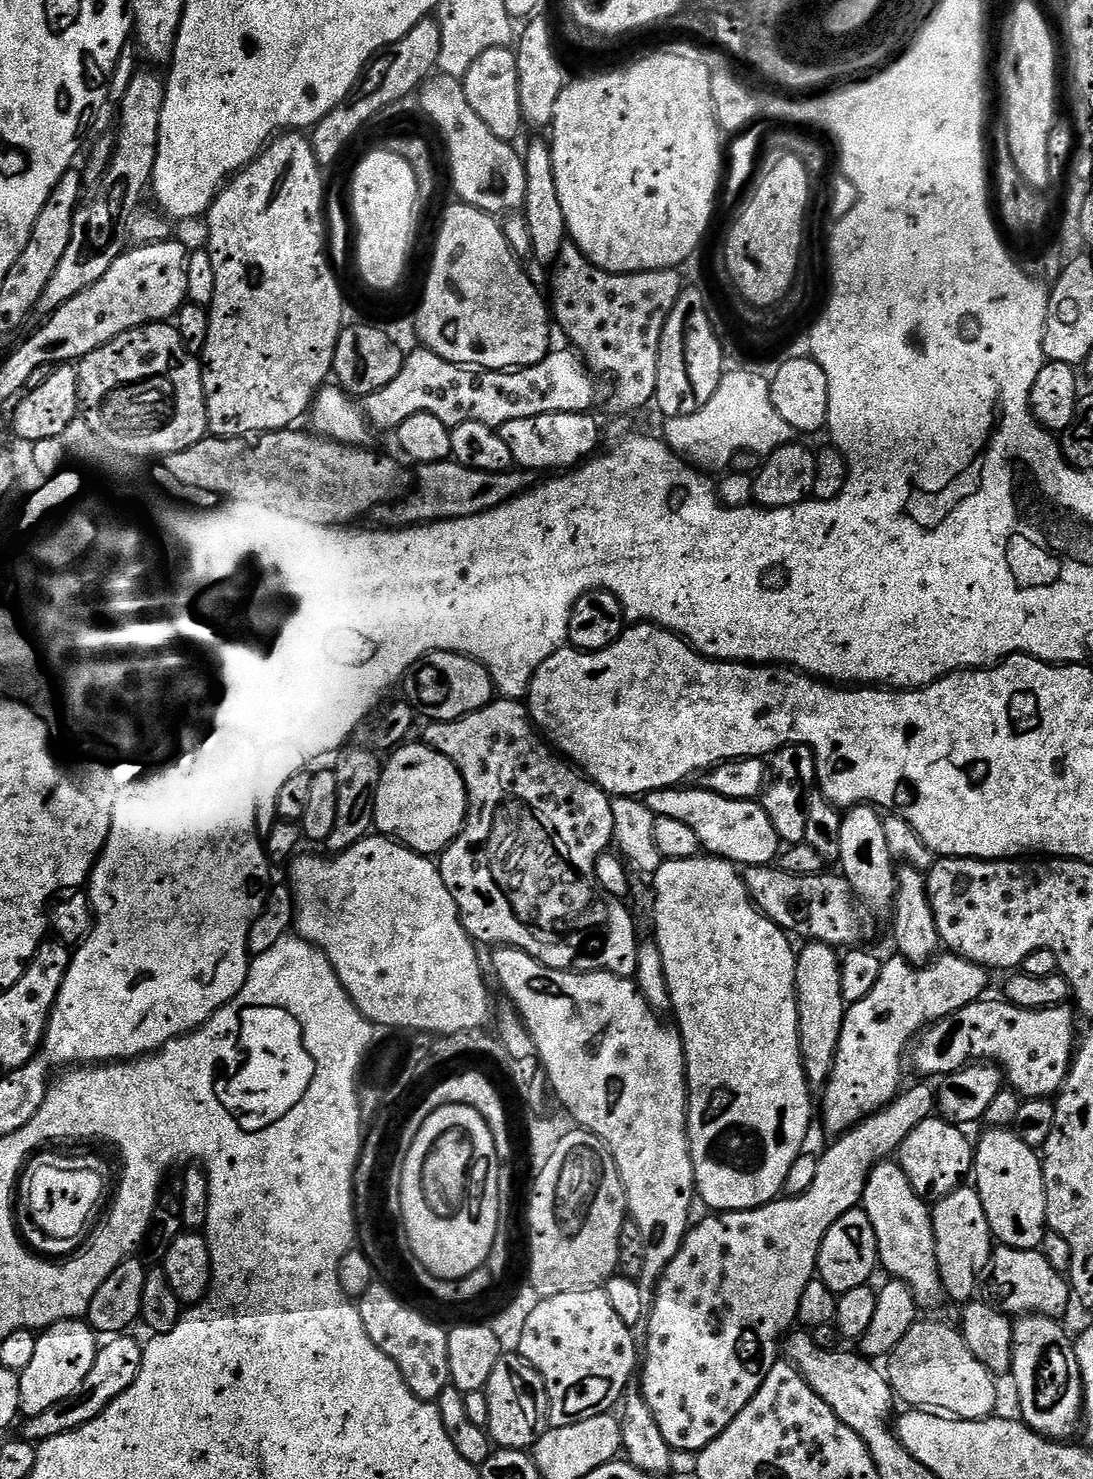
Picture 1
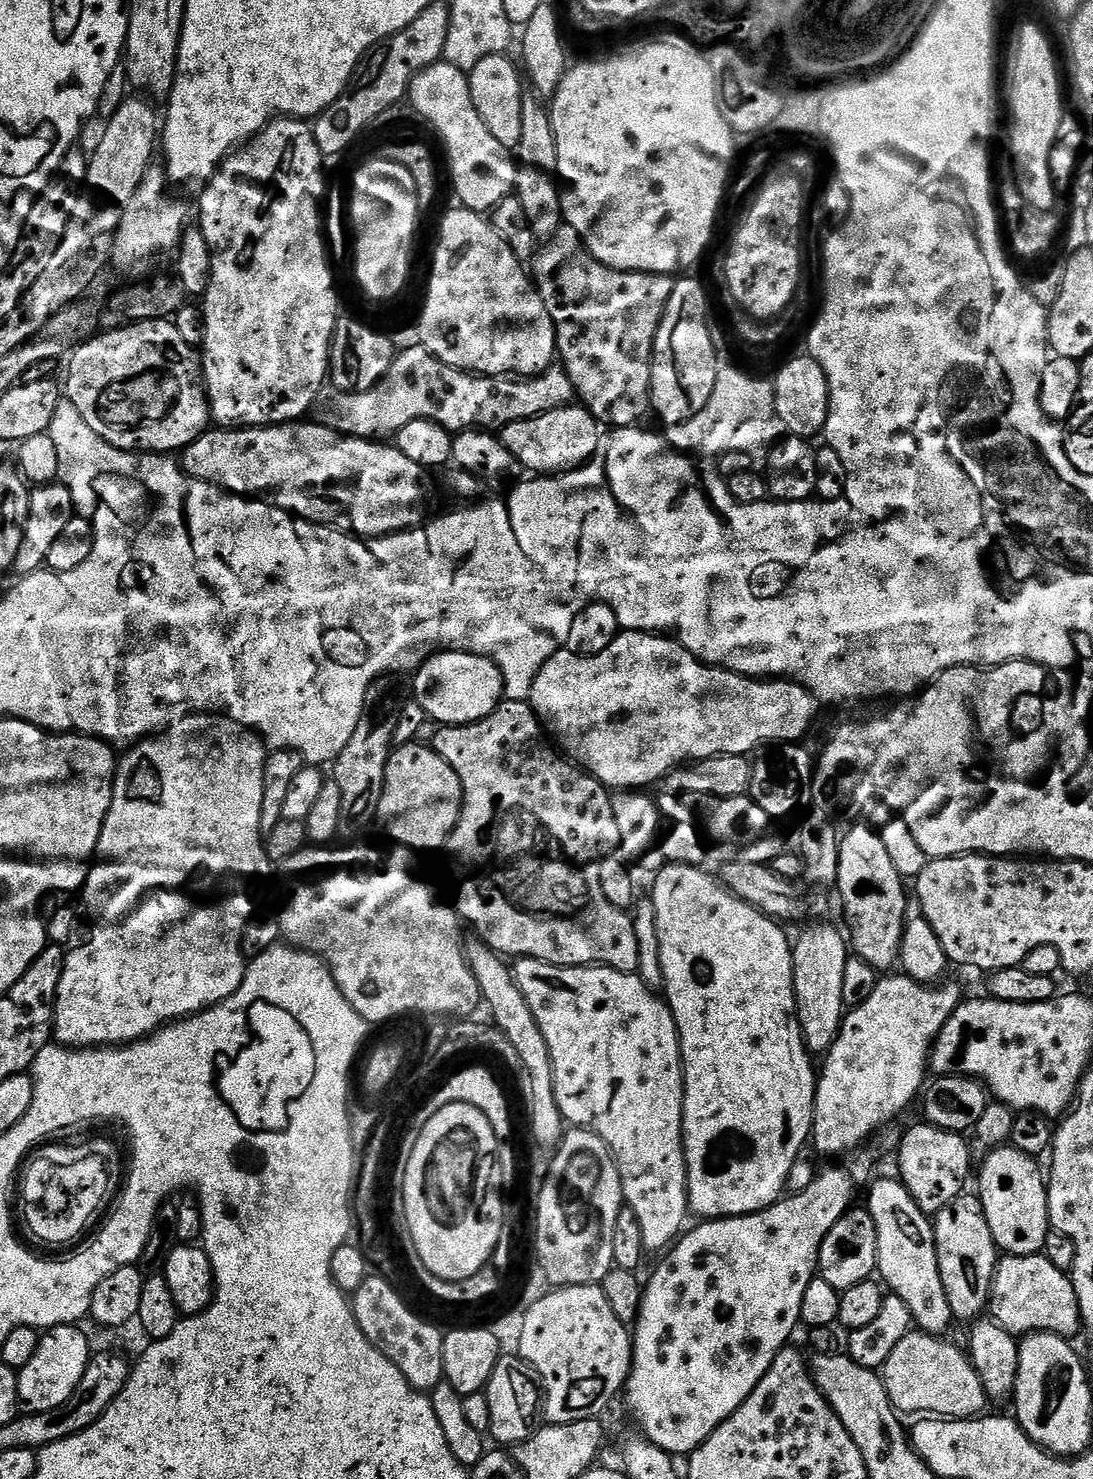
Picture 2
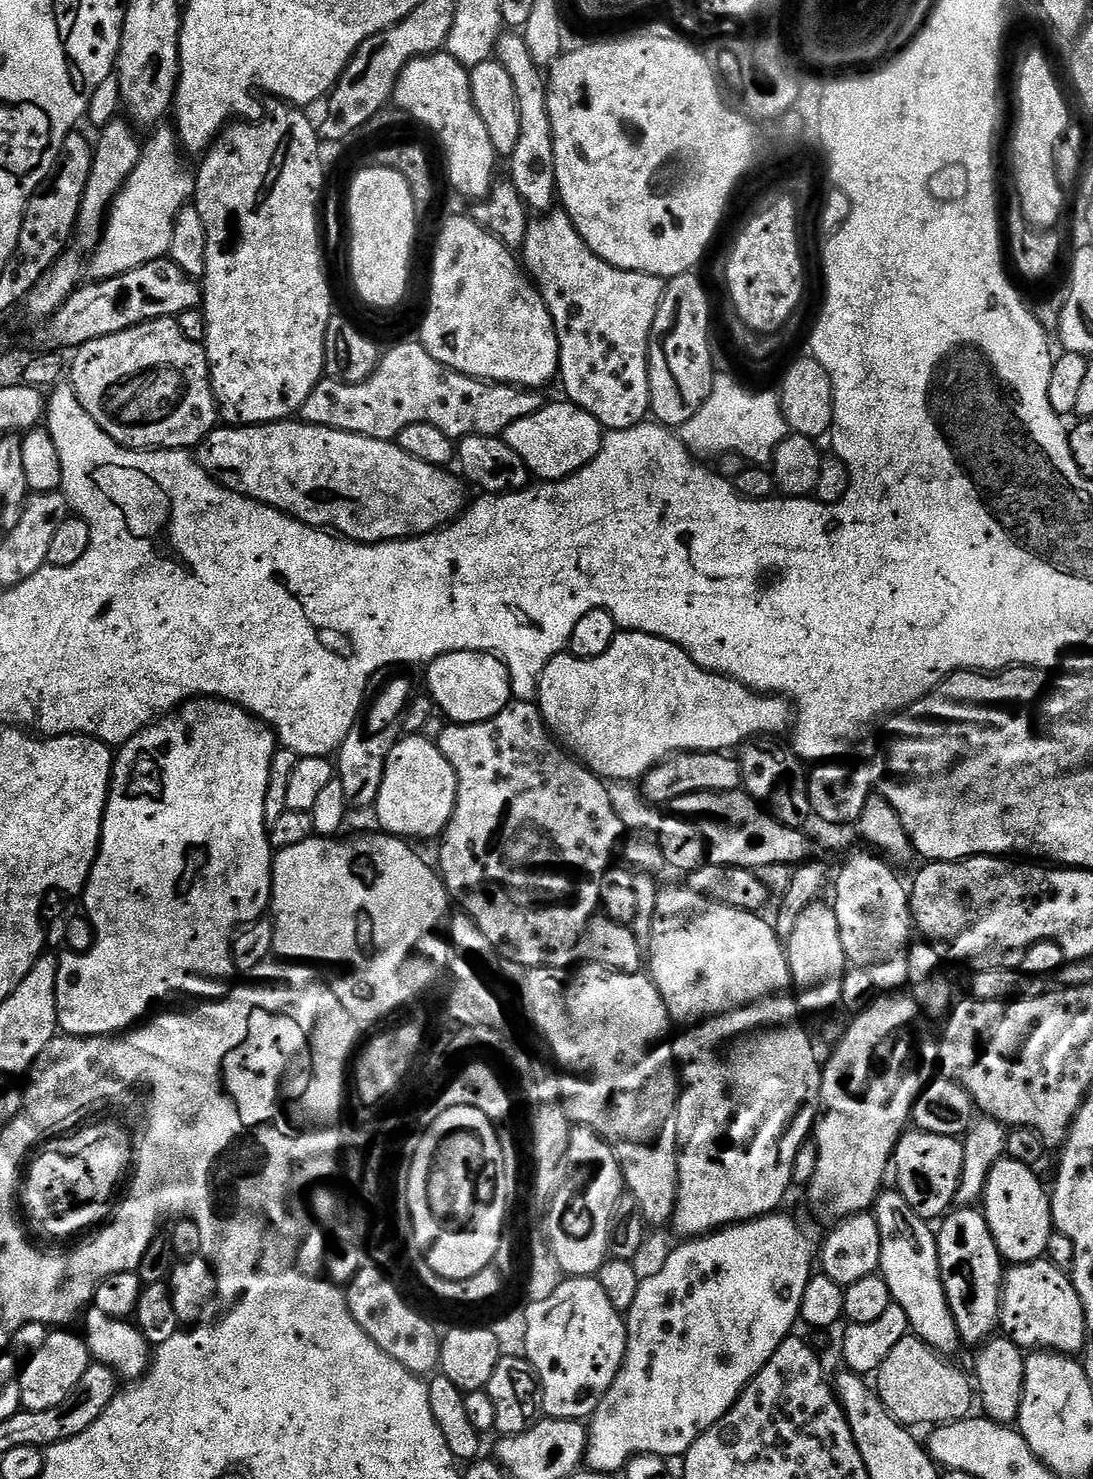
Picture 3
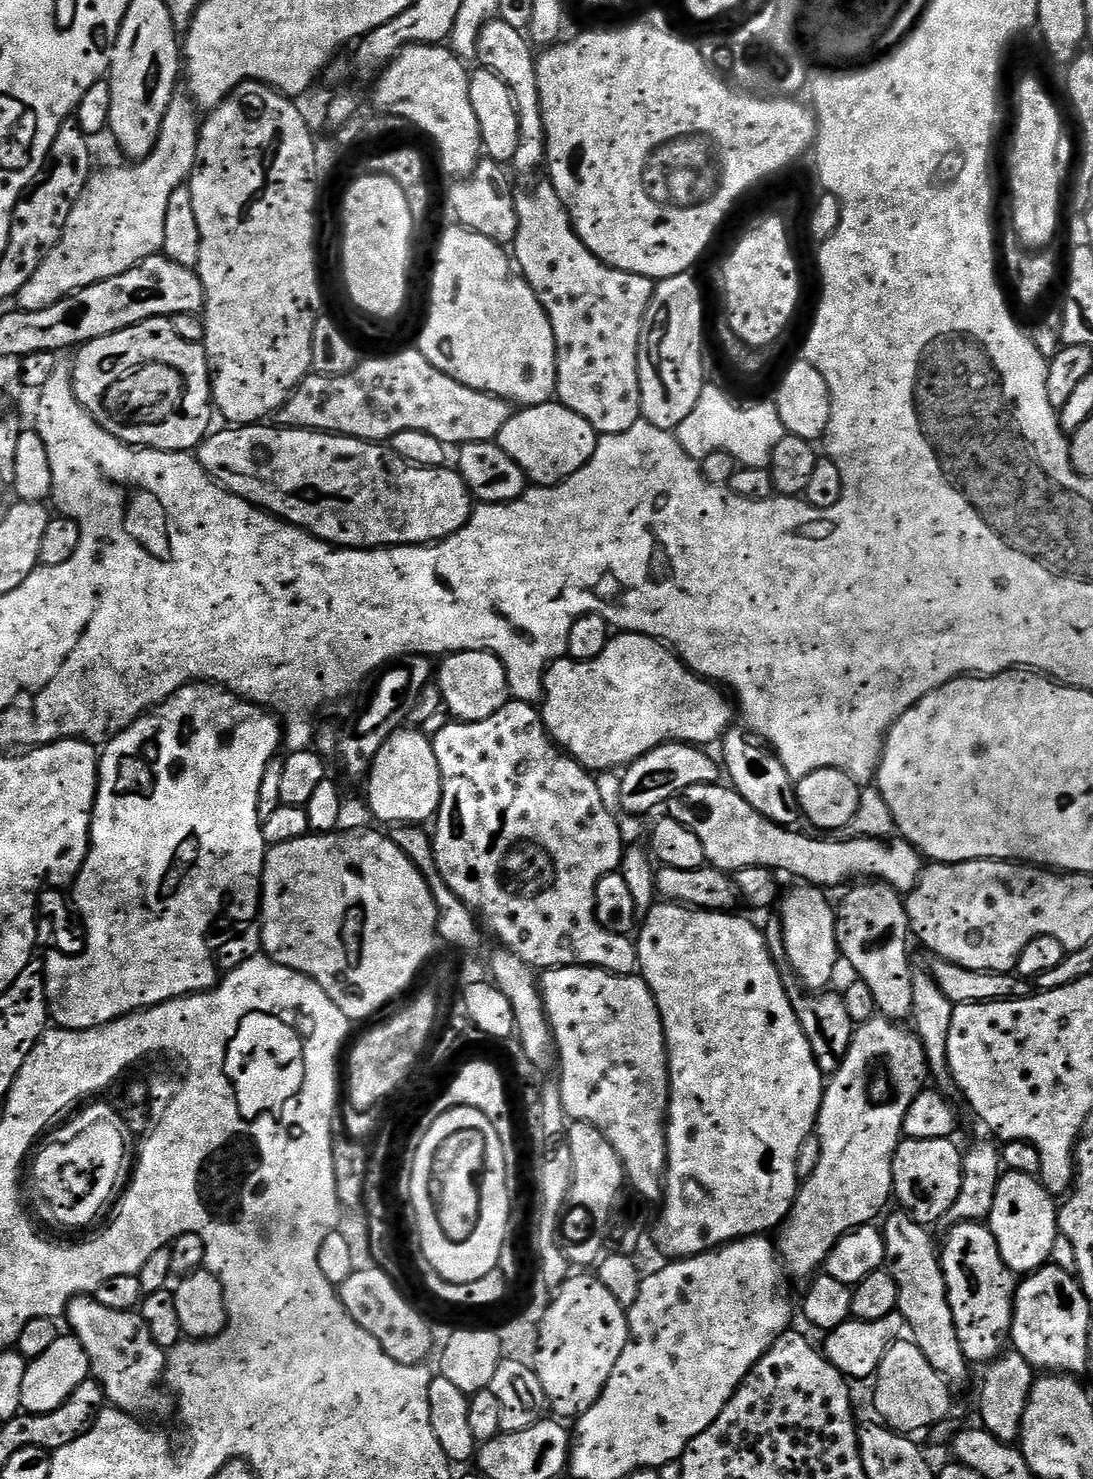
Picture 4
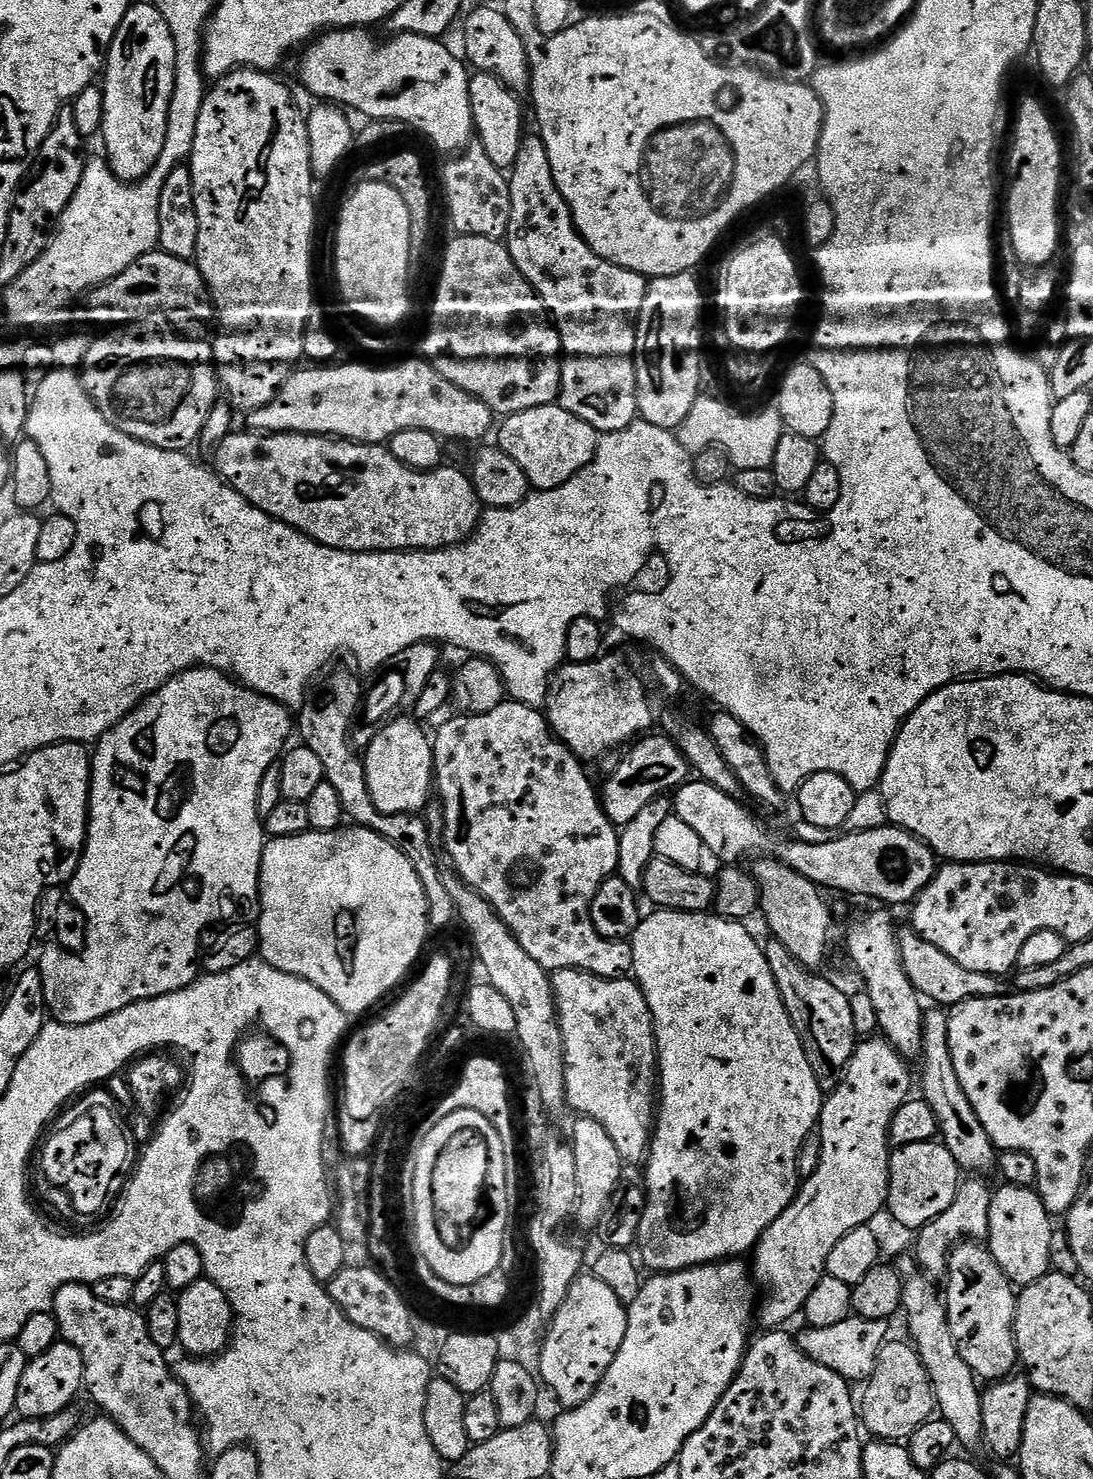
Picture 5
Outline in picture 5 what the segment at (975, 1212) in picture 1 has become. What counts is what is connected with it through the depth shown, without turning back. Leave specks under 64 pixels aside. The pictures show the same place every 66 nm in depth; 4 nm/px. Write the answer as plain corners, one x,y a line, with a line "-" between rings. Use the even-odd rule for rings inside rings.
965,1242
956,1245
952,1249
952,1255
948,1257
948,1271
946,1273
946,1281
948,1280
948,1296
946,1292
946,1303
948,1305
948,1321
950,1322
950,1334
954,1334
954,1342
958,1342
958,1354
962,1354
962,1358
966,1358
966,1366
970,1366
973,1374
984,1382
995,1382
1003,1380
1004,1377
1013,1375
1018,1368
1018,1357
1016,1354
1016,1298
1017,1289
1014,1287
1008,1275
1000,1269
998,1262
994,1262
991,1252
980,1242

